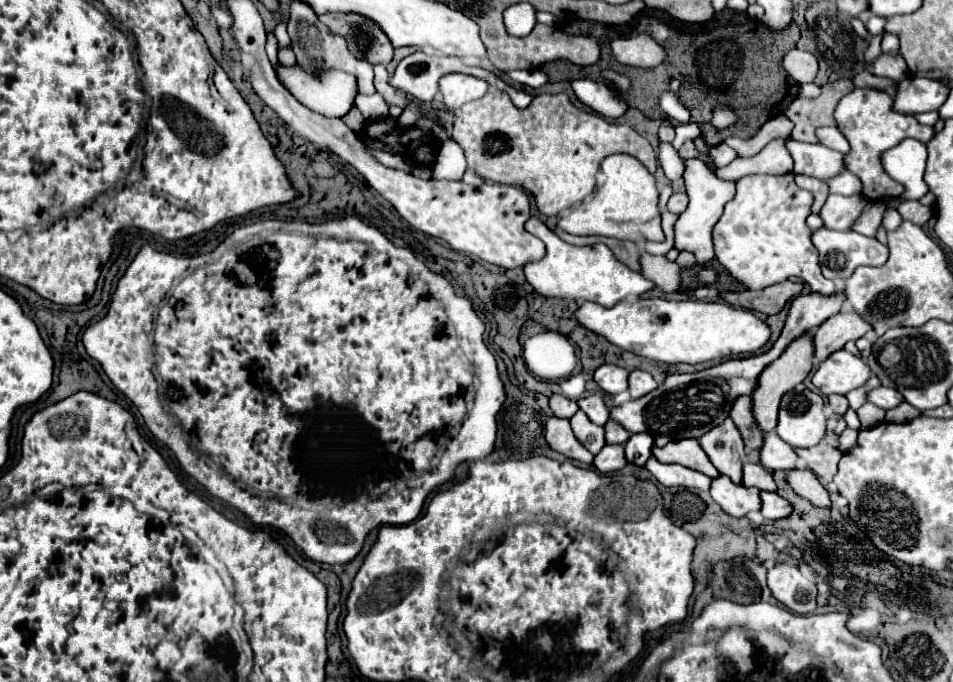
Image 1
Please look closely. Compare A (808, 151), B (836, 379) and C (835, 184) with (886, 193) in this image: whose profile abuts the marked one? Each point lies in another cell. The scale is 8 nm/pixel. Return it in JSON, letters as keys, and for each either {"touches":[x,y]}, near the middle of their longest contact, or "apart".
{"A":{"touches":[843,162]},"B":"apart","C":{"touches":[857,177]}}

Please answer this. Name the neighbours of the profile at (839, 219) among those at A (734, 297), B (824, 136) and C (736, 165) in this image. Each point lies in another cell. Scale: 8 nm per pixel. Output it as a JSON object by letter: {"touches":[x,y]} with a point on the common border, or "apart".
{"A":"apart","B":"apart","C":"apart"}

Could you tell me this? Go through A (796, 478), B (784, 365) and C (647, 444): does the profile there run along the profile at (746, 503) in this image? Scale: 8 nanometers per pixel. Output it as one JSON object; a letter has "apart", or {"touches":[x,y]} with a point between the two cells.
{"A":"apart","B":"apart","C":"apart"}

